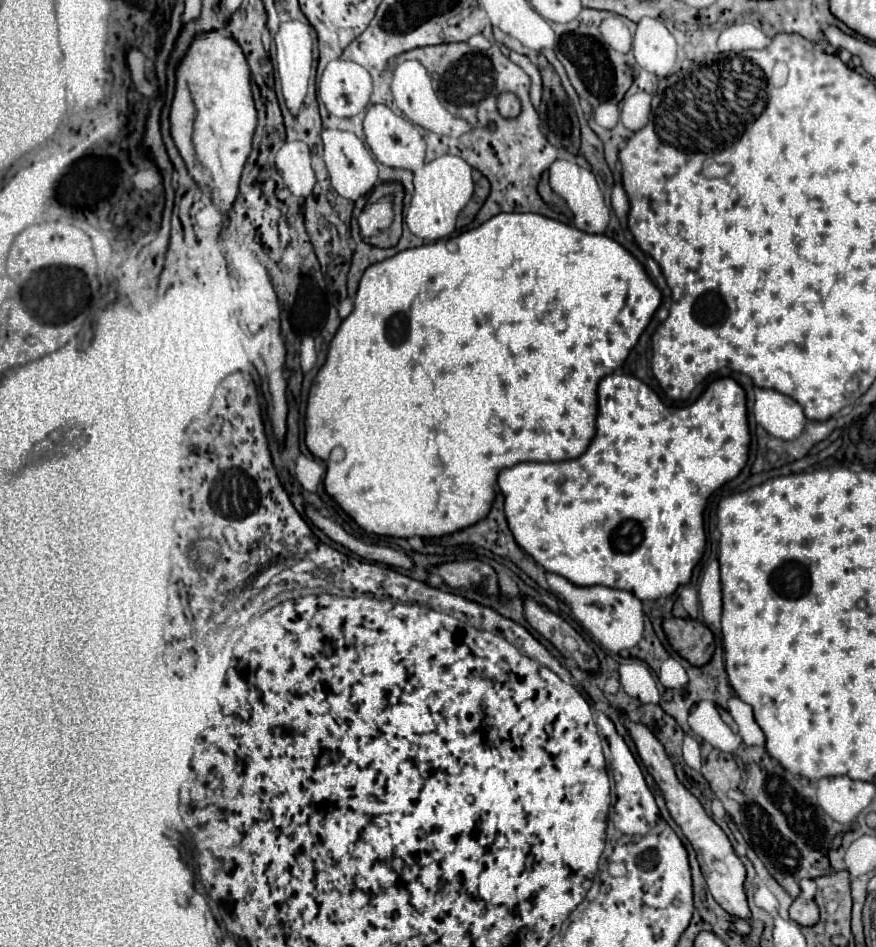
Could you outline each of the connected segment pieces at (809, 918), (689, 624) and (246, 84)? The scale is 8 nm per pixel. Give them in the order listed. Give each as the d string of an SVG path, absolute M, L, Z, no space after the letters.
M801 896L791 904L789 916L799 924L799 926L815 926L819 922L819 908L813 900L803 900Z
M667 618L663 620L663 632L671 648L693 666L703 666L711 660L715 642L711 630L697 620Z
M219 32L201 34L191 44L187 58L176 68L176 87L170 115L171 137L186 164L191 178L211 194L213 208L227 218L233 202L239 194L239 180L245 160L251 152L251 138L257 126L257 110L251 96L251 74L241 52L241 46L233 38L225 38Z

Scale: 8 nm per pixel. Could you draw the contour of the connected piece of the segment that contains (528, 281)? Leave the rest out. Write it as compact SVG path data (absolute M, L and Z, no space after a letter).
M497 214L473 230L397 252L395 256L369 266L359 282L355 308L333 336L325 368L315 376L311 398L307 402L309 430L305 418L305 432L309 432L307 448L311 454L323 460L335 446L345 450L343 462L327 462L325 490L363 530L371 534L435 538L479 522L491 510L495 498L493 484L499 470L527 460L571 460L585 452L595 436L597 384L603 376L611 374L625 362L659 304L661 292L655 288L639 260L621 244L605 234L587 234L541 214Z

